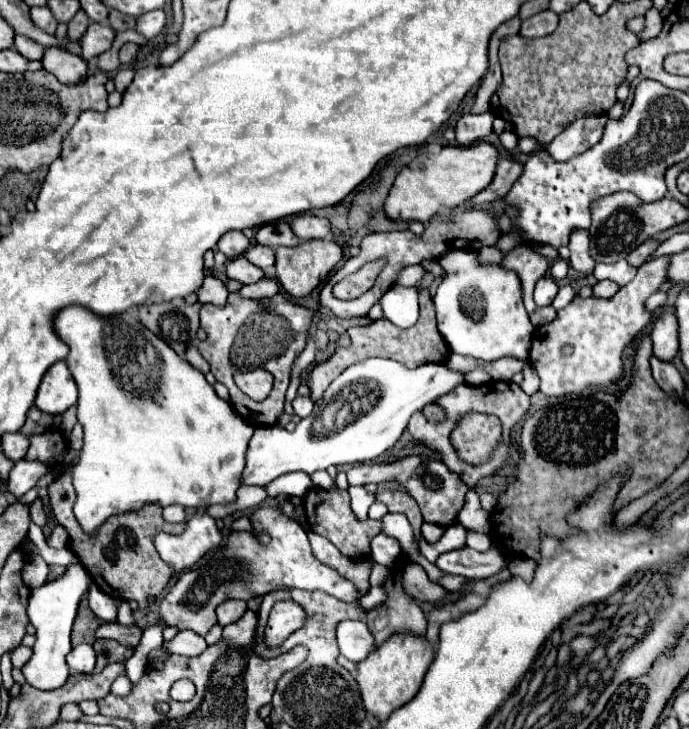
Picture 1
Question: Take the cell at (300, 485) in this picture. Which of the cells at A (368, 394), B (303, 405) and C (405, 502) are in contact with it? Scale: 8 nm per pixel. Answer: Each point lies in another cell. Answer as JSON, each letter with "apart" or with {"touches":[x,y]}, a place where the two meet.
{"A":{"touches":[286,473]},"B":"apart","C":"apart"}

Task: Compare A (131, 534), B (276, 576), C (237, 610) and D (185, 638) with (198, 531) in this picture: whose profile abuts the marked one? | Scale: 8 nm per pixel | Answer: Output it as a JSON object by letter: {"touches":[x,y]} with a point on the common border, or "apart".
{"A":{"touches":[156,549]},"B":{"touches":[185,570]},"C":"apart","D":"apart"}

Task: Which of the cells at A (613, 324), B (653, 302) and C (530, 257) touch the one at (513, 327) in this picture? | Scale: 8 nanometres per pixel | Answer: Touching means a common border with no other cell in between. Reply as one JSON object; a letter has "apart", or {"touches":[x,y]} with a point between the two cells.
{"A":{"touches":[530,343]},"B":"apart","C":{"touches":[520,285]}}

